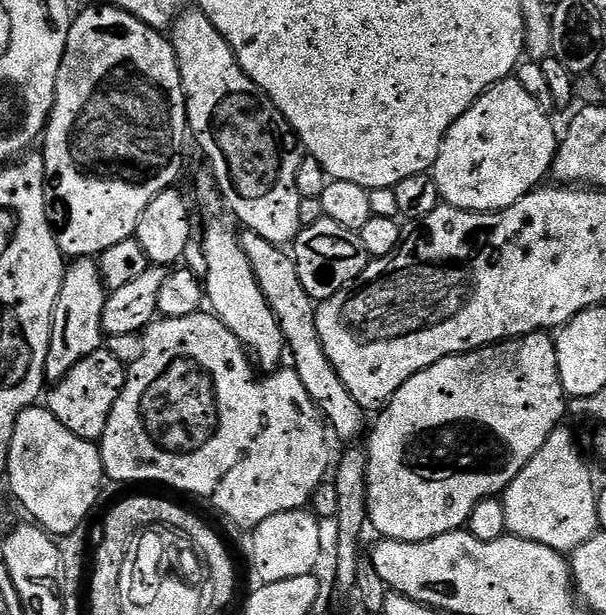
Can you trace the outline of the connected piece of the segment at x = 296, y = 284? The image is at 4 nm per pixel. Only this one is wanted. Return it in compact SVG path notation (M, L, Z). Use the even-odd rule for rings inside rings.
M245 230L240 235L240 244L244 246L246 257L258 277L258 285L280 323L287 350L290 352L290 363L292 359L291 366L298 373L302 385L306 385L306 393L310 393L331 434L335 438L337 435L338 438L345 439L345 444L355 444L359 440L356 438L365 434L366 411L358 405L358 401L354 401L354 397L350 397L350 389L342 385L342 377L338 377L334 365L330 365L330 357L326 357L322 349L316 324L317 304L308 296L306 289L302 289L302 281L298 281L296 260L287 250L258 237L253 231Z

